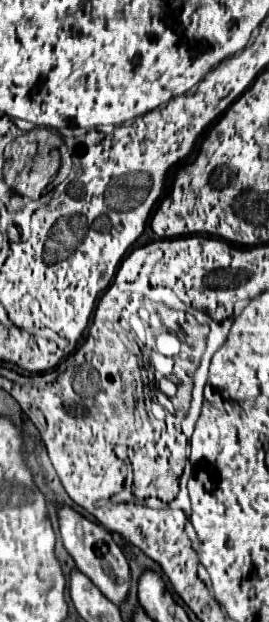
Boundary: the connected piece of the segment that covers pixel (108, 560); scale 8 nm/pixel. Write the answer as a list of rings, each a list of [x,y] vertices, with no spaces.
[[[62,506],[58,510],[58,518],[60,518],[60,534],[62,534],[62,542],[66,546],[66,550],[72,554],[72,558],[76,560],[76,566],[82,574],[90,576],[90,580],[94,582],[94,586],[116,606],[124,604],[130,596],[130,566],[128,560],[124,556],[124,552],[120,550],[120,546],[114,542],[112,534],[108,530],[104,530],[100,524],[94,524],[90,520],[86,520],[82,514],[74,512],[70,506]]]

